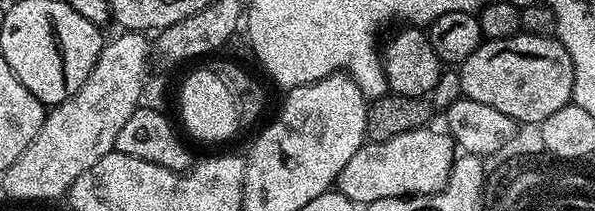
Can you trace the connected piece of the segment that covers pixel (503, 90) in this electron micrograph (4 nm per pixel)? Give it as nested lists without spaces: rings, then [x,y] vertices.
[[[519,32],[510,38],[496,39],[495,41],[483,40],[480,48],[472,51],[472,55],[468,55],[468,59],[457,72],[460,75],[460,87],[462,88],[463,97],[472,99],[476,103],[484,103],[484,107],[496,107],[496,111],[502,112],[503,115],[508,115],[516,123],[541,125],[544,119],[548,119],[548,115],[553,115],[556,111],[560,111],[560,107],[571,104],[574,96],[574,64],[572,63],[572,55],[568,55],[566,48],[562,46],[561,41],[554,35],[541,37],[540,35]]]

